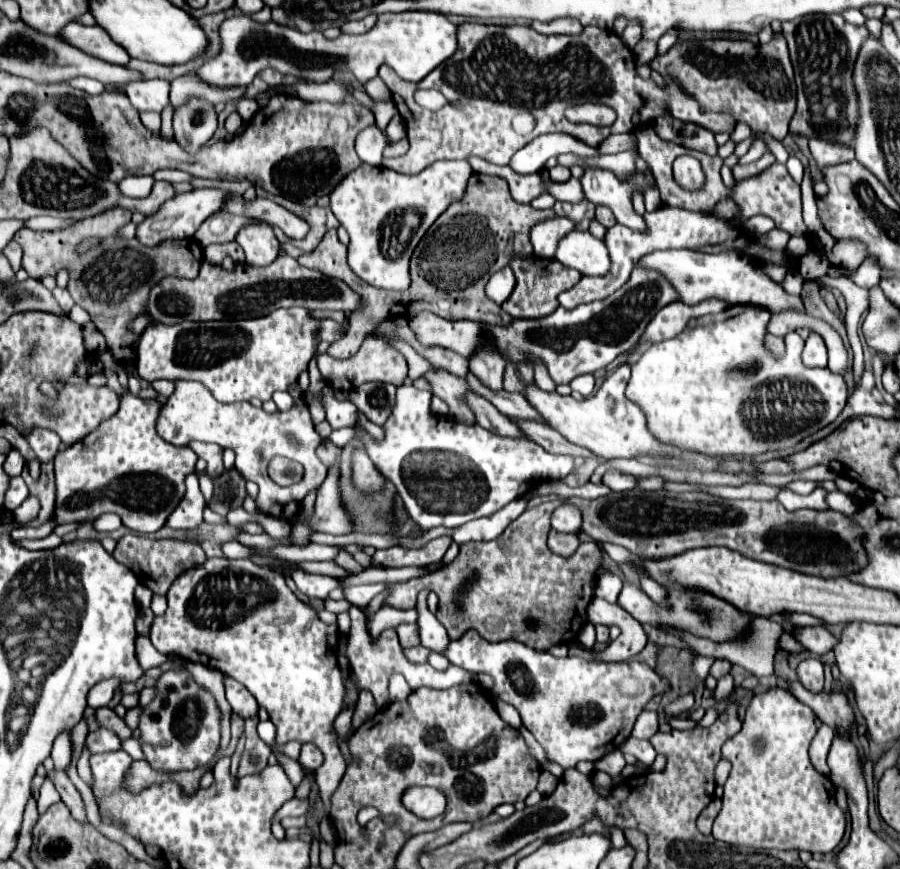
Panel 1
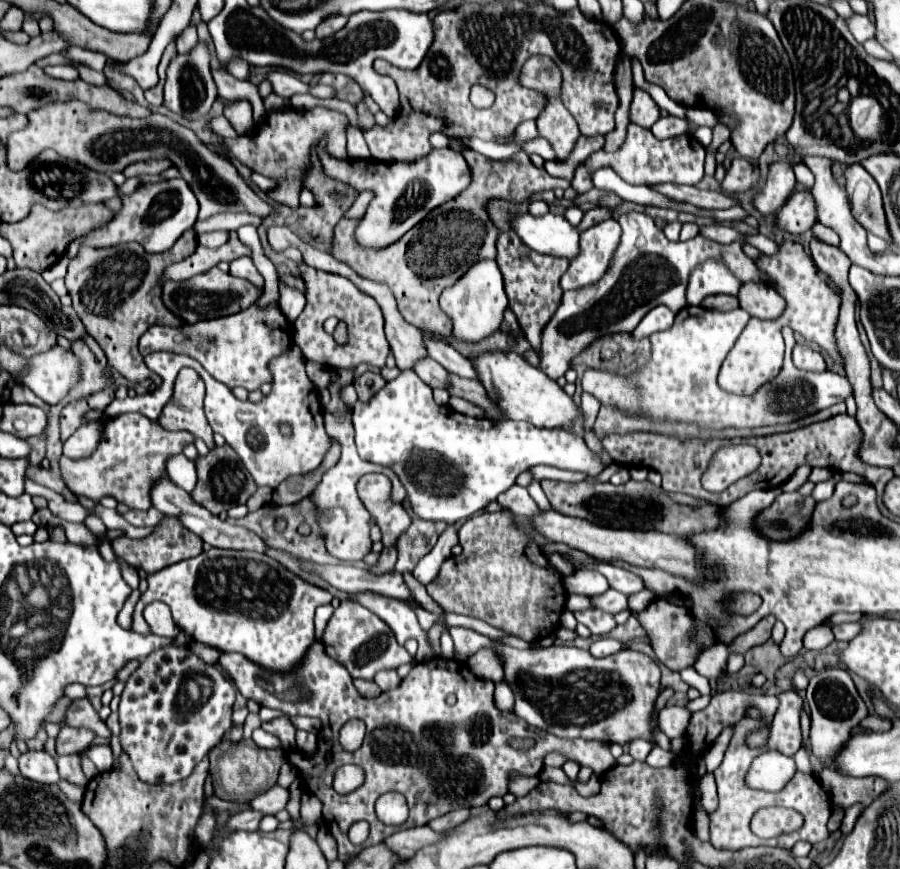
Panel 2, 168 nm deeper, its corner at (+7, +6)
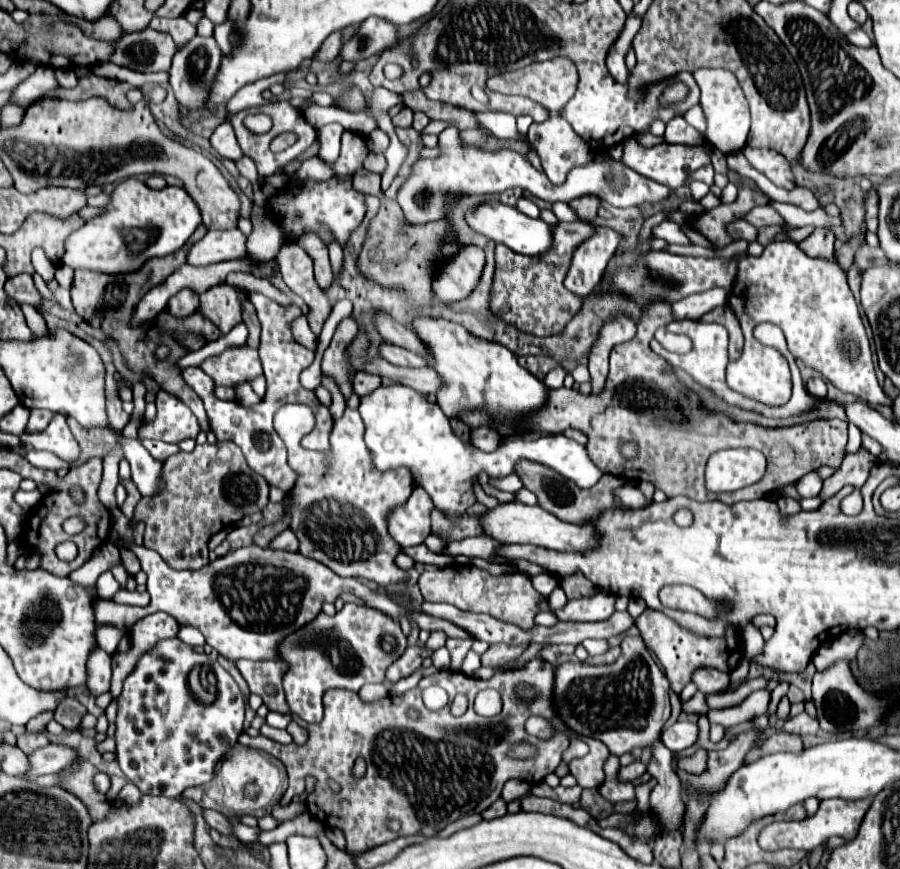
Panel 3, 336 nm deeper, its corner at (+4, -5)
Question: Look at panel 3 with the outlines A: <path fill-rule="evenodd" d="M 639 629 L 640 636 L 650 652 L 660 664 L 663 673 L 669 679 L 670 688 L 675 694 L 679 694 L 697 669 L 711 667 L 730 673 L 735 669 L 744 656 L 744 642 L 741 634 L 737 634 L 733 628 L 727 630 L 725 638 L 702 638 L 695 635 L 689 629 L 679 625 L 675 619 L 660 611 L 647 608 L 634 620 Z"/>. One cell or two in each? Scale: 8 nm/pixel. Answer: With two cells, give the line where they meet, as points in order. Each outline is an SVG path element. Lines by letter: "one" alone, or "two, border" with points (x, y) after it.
A: one

